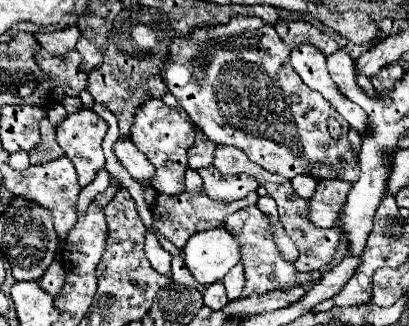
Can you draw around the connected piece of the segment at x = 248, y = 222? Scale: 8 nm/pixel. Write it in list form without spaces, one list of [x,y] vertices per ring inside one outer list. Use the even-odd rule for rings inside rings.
[[[254,205],[254,207],[246,207],[242,211],[232,213],[230,217],[226,217],[224,225],[222,225],[230,235],[234,235],[240,243],[240,253],[242,253],[242,265],[244,265],[244,289],[240,297],[248,297],[248,295],[262,295],[262,293],[270,293],[272,289],[288,289],[294,285],[314,285],[320,281],[320,273],[298,273],[294,269],[292,263],[280,259],[274,241],[272,241],[272,233],[270,233],[270,223],[268,217]]]

